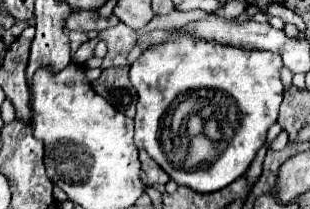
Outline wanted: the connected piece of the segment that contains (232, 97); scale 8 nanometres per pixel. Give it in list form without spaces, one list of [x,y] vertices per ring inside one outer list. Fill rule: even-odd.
[[[181,35],[171,39],[171,43],[159,43],[159,47],[147,47],[139,55],[139,59],[131,65],[129,79],[137,91],[137,115],[135,115],[135,145],[137,149],[145,149],[163,169],[165,173],[179,185],[191,187],[197,193],[211,193],[227,187],[235,179],[239,179],[255,159],[257,151],[263,147],[269,127],[279,117],[279,107],[283,101],[283,87],[279,79],[279,69],[283,67],[281,57],[271,51],[247,51],[241,47],[223,47],[221,43],[207,43],[207,39],[195,39],[195,35]],[[203,107],[225,107],[227,121],[235,121],[235,135],[227,149],[211,163],[197,165],[193,169],[185,169],[185,159],[189,155],[189,135],[187,135],[187,119],[195,113],[193,109]]]

